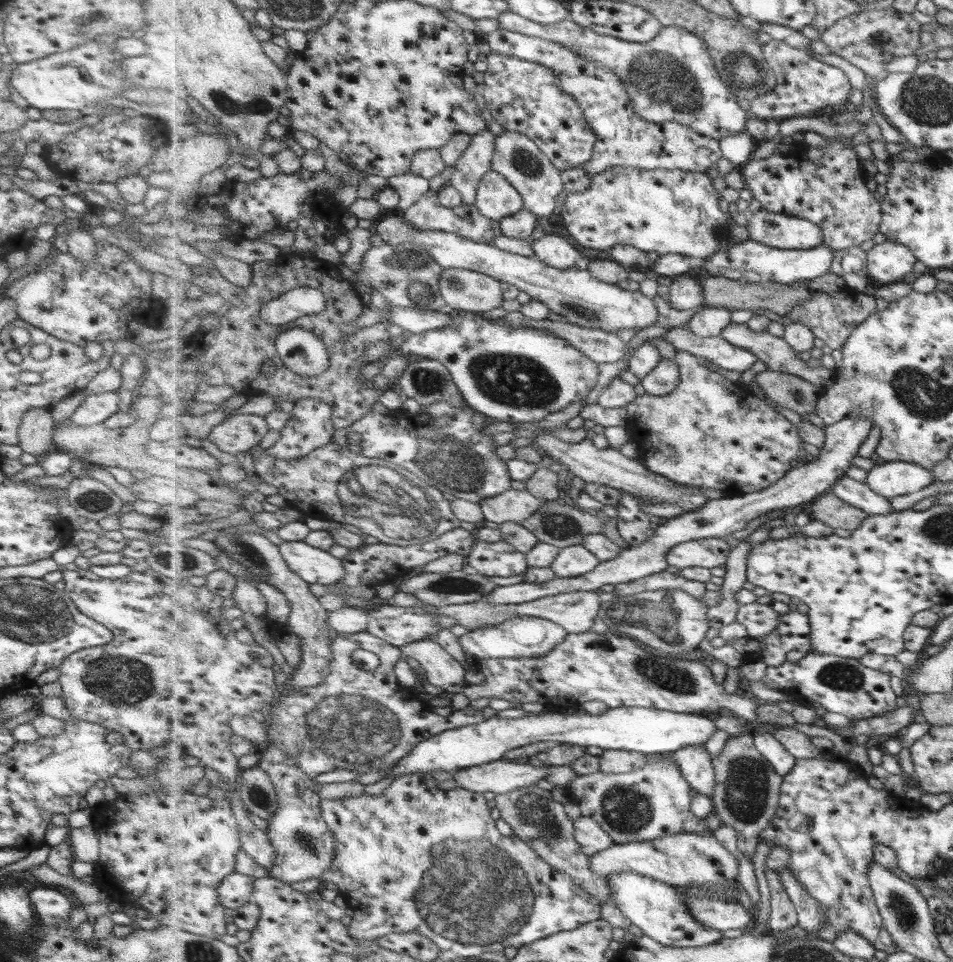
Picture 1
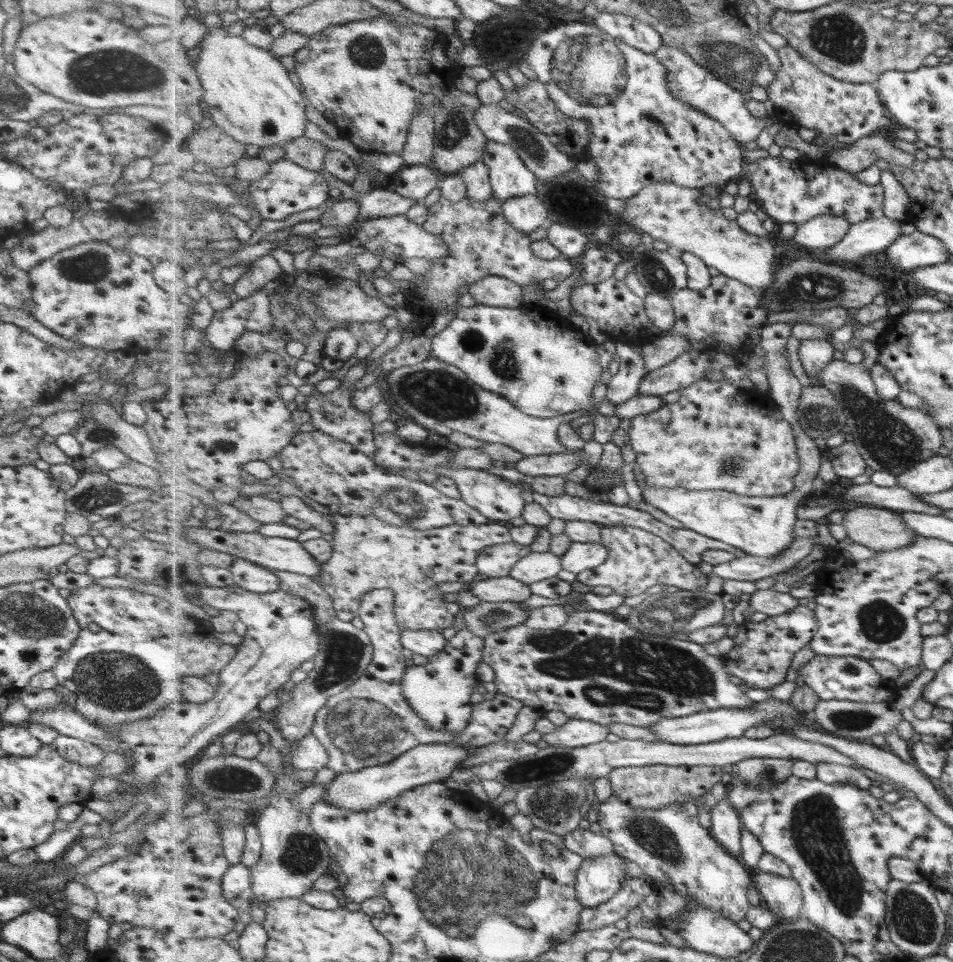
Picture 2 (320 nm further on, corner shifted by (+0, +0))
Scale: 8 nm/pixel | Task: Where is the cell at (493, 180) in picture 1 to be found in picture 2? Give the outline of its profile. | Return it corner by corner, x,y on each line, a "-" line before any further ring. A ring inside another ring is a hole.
487,141
482,161
490,168
494,196
502,203
537,194
536,174
529,170
520,155
518,150
505,143

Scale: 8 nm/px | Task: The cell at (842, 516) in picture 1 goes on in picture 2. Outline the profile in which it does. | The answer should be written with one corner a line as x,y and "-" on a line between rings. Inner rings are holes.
855,506
845,512
841,522
847,529
848,537
854,542
873,551
893,551
911,546
920,536
909,526
899,512
877,507

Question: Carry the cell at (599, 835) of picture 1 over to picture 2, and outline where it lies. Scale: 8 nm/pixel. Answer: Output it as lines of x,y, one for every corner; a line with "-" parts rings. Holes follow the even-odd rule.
585,828
567,834
564,837
564,846
584,859
616,854
616,846
610,838

